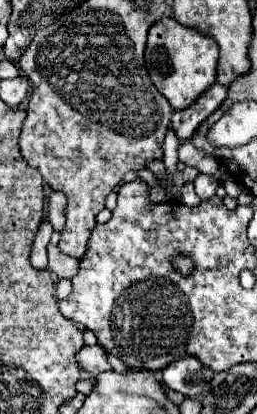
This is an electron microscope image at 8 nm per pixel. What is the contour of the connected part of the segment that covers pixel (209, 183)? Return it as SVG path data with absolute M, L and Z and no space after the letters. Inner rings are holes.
M200 173L200 175L194 179L194 187L196 187L196 195L206 201L206 199L210 199L210 197L216 193L218 179L212 177L212 175L202 175L202 173Z

